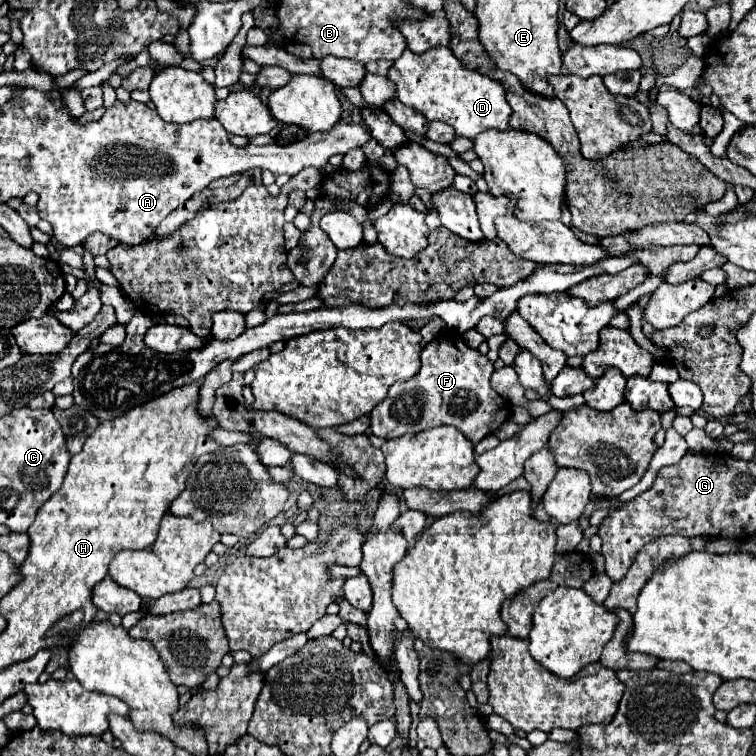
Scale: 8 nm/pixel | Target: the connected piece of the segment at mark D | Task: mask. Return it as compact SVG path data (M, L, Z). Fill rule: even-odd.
M434 46L424 54L404 50L404 54L394 60L392 68L388 70L388 78L396 84L398 100L402 104L422 112L428 120L450 124L458 136L472 140L476 134L480 134L480 130L508 128L512 110L506 102L504 86L476 70L464 68L448 46Z

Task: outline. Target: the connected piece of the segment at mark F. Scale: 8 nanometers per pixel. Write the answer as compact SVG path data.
M448 330L424 346L418 374L406 382L392 384L388 396L370 412L372 434L390 440L450 424L478 444L482 438L494 434L512 412L512 406L490 386L492 372L494 364L486 356L470 348L462 334Z

